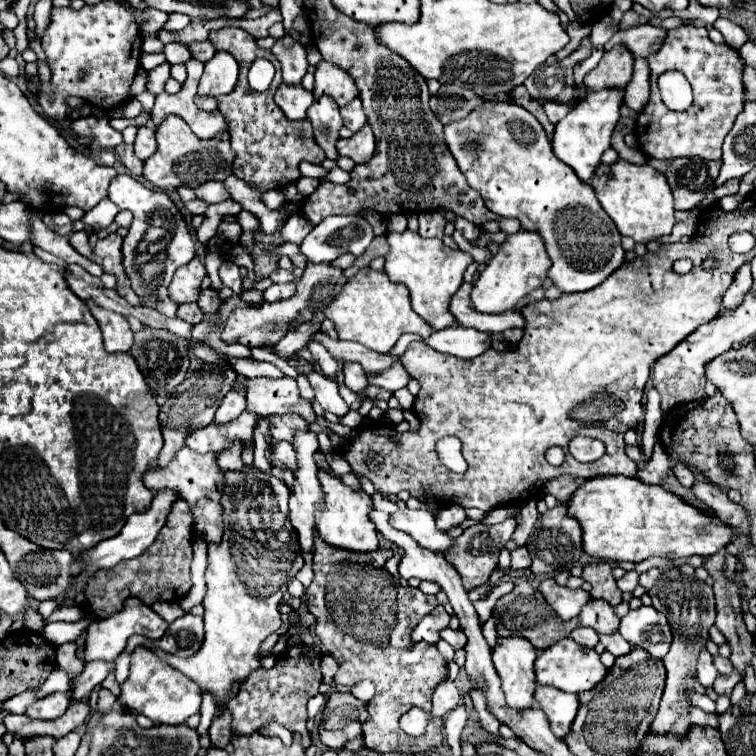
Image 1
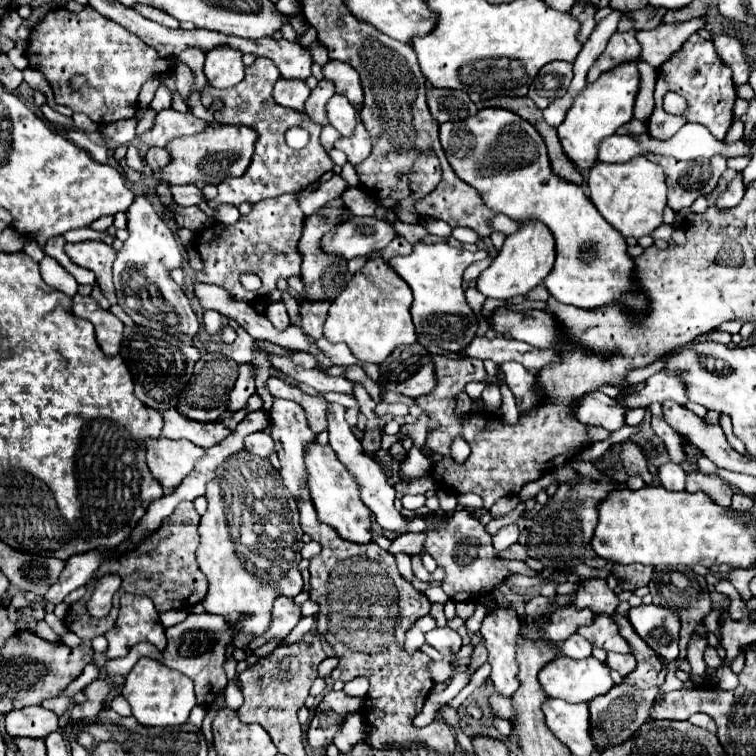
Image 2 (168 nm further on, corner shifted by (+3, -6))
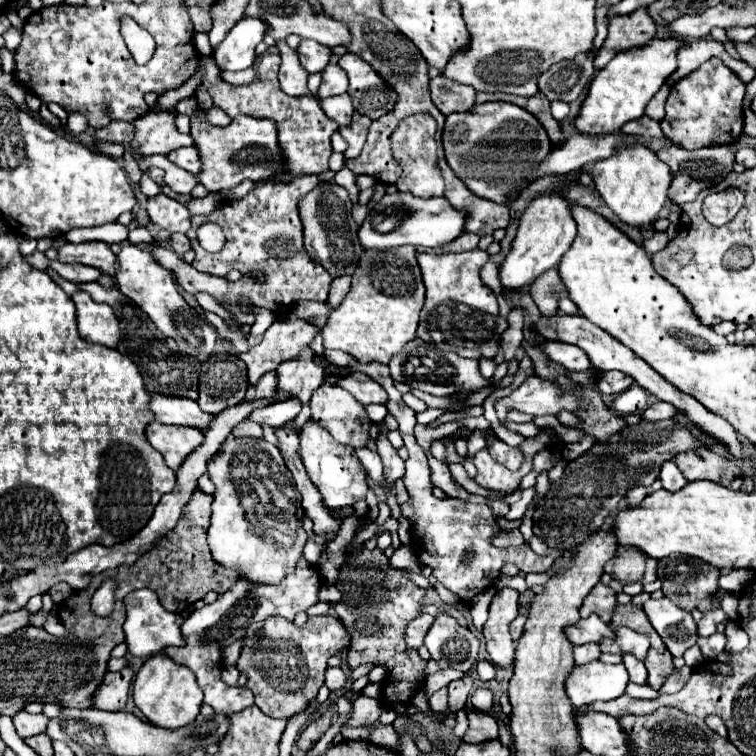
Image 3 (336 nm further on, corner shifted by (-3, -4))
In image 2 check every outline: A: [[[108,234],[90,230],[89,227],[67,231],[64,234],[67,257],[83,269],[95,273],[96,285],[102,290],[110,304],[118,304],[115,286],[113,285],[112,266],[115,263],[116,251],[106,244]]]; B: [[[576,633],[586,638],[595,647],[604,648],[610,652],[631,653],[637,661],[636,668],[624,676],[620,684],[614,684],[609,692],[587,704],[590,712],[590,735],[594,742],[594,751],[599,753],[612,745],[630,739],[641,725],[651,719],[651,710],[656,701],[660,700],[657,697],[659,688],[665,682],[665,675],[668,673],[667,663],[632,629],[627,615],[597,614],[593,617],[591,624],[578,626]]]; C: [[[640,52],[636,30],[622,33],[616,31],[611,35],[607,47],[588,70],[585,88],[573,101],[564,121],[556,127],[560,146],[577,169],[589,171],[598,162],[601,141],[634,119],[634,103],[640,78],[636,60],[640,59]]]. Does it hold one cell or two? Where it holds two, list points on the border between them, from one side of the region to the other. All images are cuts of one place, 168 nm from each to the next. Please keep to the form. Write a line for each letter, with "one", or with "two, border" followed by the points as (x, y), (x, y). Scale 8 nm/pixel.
A: two, border (104, 241), (86, 239), (84, 241), (66, 243)
B: two, border (612, 616), (620, 635), (627, 642), (630, 652)
C: two, border (635, 61), (617, 65), (604, 72), (595, 81), (586, 83)

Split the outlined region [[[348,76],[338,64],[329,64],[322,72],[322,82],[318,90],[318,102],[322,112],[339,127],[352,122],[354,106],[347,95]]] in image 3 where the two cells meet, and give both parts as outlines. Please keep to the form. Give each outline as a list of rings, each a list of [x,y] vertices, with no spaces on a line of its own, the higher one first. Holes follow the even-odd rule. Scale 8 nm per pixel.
[[[329,64],[322,72],[322,82],[319,85],[318,99],[329,98],[338,94],[347,93],[348,76],[338,64]]]
[[[346,93],[330,96],[329,98],[318,99],[322,112],[339,127],[347,126],[352,122],[354,106],[351,97]]]

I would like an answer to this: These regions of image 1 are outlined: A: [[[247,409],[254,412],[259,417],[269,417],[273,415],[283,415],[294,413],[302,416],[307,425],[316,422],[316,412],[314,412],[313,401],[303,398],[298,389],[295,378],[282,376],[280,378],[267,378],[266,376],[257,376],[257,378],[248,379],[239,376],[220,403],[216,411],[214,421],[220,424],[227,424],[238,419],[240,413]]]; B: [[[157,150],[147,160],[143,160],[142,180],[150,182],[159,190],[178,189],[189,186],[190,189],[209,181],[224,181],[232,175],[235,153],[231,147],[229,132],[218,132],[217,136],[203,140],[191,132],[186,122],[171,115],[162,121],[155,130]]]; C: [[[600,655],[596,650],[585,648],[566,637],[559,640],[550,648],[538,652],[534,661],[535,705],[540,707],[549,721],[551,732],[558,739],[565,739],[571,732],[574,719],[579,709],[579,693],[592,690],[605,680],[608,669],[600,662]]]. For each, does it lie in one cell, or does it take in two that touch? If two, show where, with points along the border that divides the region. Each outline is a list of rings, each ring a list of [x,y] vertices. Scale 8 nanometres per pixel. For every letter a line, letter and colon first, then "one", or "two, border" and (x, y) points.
A: two, border (232, 386), (243, 391), (246, 399), (246, 408)
B: one
C: two, border (537, 685), (550, 685), (559, 690), (578, 695)

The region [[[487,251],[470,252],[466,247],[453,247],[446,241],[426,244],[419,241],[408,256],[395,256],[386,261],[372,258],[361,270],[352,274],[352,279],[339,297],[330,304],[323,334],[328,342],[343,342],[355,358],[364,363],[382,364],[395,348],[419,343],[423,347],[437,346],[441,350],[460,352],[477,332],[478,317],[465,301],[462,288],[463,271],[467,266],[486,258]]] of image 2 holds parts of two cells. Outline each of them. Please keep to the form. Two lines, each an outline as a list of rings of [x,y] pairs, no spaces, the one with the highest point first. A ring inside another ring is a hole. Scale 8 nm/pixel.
[[[419,241],[408,256],[398,255],[387,261],[393,272],[411,288],[413,302],[410,314],[421,346],[437,346],[441,350],[456,353],[475,338],[478,317],[465,301],[463,271],[470,264],[486,258],[487,253],[481,249],[470,252],[466,247],[453,247],[446,241],[436,244]]]
[[[372,258],[352,279],[339,297],[330,304],[323,334],[328,342],[343,342],[355,358],[364,363],[382,364],[395,348],[418,343],[410,314],[413,295],[383,258]]]

